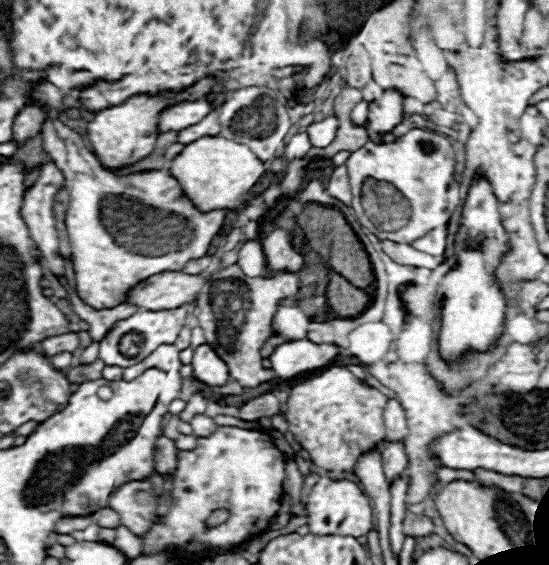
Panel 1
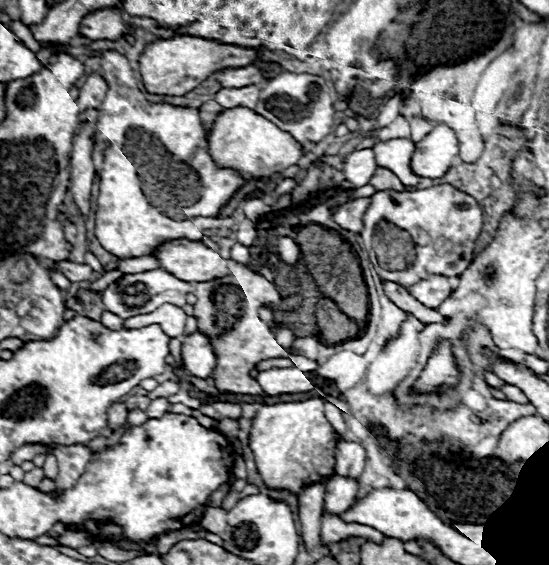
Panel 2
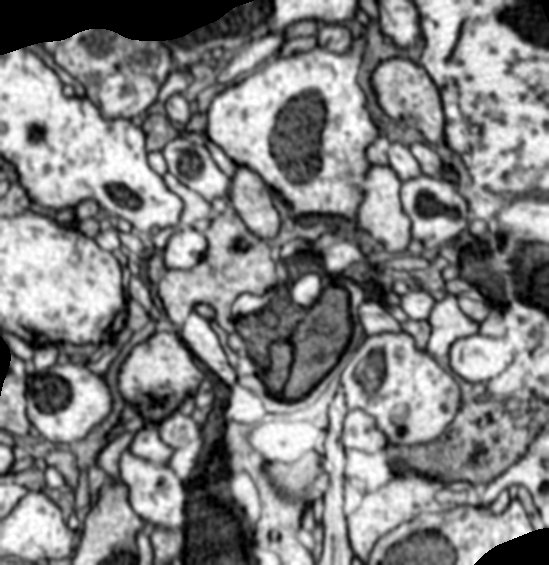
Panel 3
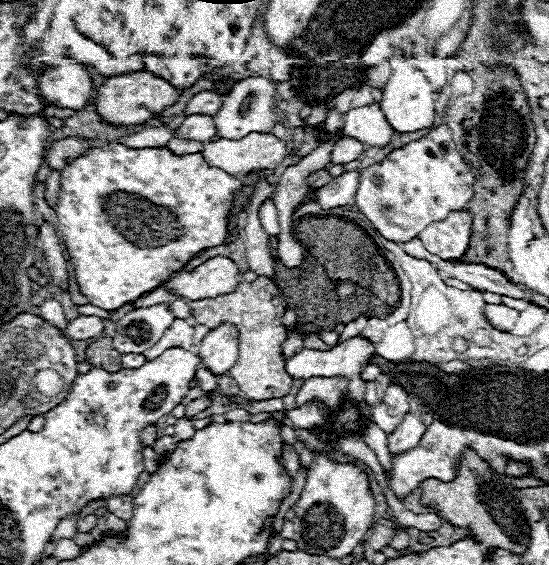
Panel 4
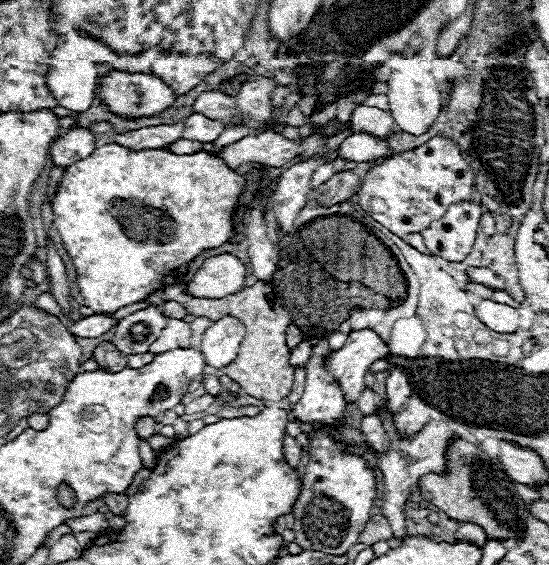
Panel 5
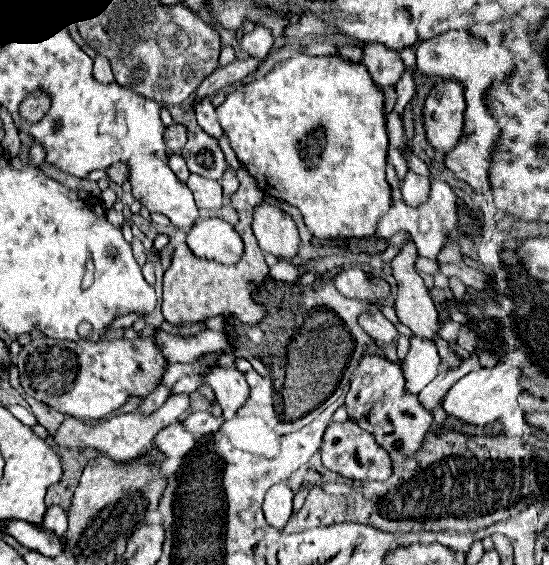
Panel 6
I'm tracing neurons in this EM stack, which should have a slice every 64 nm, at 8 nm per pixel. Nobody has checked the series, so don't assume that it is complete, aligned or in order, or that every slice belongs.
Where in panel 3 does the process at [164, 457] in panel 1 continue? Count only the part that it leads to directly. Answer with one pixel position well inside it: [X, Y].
[89, 209]

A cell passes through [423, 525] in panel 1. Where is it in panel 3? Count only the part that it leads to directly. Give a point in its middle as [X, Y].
[65, 462]

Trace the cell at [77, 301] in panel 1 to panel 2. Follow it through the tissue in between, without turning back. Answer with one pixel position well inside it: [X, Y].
[139, 265]

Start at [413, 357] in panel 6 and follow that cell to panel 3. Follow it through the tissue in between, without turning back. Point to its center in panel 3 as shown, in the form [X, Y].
[417, 307]

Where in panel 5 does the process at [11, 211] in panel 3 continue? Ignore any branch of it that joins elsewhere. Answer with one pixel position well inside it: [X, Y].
[117, 502]

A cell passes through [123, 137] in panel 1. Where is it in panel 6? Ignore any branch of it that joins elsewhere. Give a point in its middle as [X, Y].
[443, 118]

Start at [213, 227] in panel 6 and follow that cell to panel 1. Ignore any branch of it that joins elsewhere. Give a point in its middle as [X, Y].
[208, 366]

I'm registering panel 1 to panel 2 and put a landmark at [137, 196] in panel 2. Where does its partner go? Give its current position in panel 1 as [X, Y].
[111, 250]

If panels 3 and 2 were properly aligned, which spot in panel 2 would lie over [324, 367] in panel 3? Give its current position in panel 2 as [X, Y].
[364, 281]

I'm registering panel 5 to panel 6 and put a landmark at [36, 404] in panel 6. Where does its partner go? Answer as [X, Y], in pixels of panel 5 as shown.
[358, 537]

